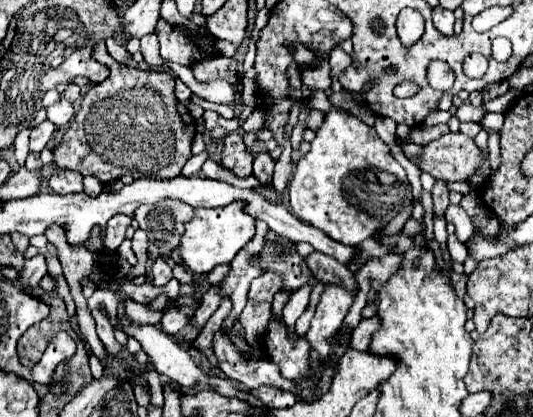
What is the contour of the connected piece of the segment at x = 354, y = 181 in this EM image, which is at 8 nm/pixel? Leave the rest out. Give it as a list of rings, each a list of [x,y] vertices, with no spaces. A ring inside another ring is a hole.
[[[329,110],[323,124],[315,132],[311,150],[297,162],[293,180],[289,182],[289,204],[293,214],[303,222],[323,230],[329,238],[345,244],[357,246],[359,242],[377,234],[387,226],[405,206],[411,204],[413,192],[405,182],[403,166],[391,156],[389,146],[377,136],[375,128],[363,124],[357,116],[345,114],[345,110]]]

